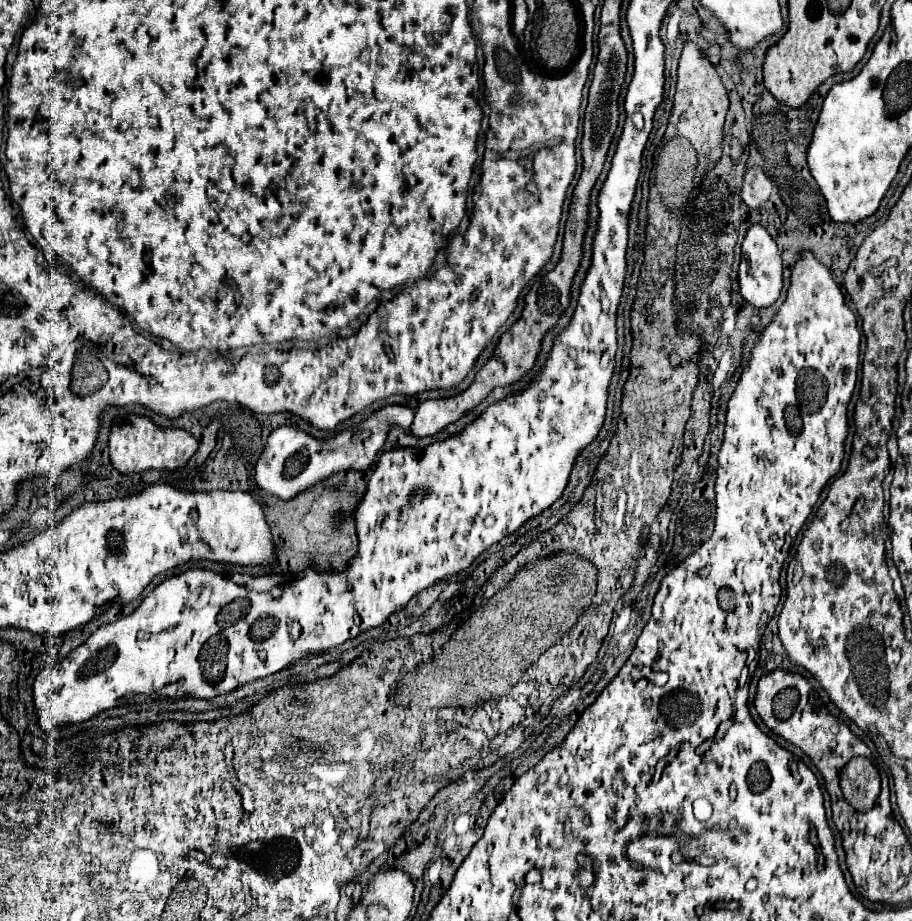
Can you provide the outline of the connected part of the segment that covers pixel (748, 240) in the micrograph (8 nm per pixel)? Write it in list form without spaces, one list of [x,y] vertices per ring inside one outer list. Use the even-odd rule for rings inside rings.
[[[754,224],[742,244],[742,252],[744,252],[744,262],[740,264],[740,294],[742,298],[756,306],[756,308],[768,308],[772,306],[782,292],[782,254],[774,242],[774,238],[768,234],[766,228]]]

